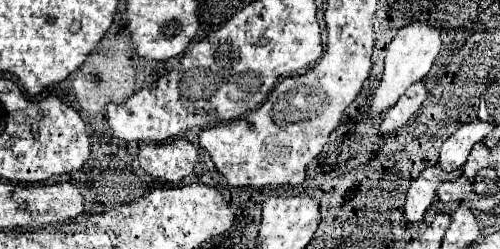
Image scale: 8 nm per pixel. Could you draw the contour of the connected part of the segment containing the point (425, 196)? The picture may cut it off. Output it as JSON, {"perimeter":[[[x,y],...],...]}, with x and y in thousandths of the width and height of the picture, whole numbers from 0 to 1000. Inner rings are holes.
{"perimeter":[[[876,667],[844,683],[840,707],[824,731],[824,747],[820,747],[816,779],[812,779],[808,876],[816,892],[840,892],[848,876],[848,851],[864,827],[880,731],[888,731],[888,723],[916,723],[916,715],[920,715],[920,691],[892,699]]]}

